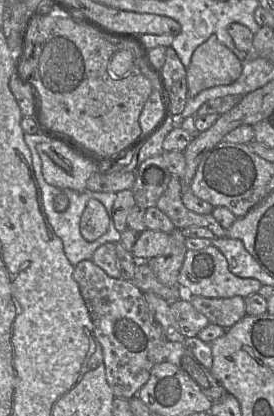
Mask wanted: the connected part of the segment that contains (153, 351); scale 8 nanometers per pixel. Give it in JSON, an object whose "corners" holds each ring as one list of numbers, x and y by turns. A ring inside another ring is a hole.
{"corners":[[92,260,75,265,73,277,102,347,107,382,115,397,130,400,148,381,152,368,166,361,167,339,152,317,143,292,132,281,110,277]]}

